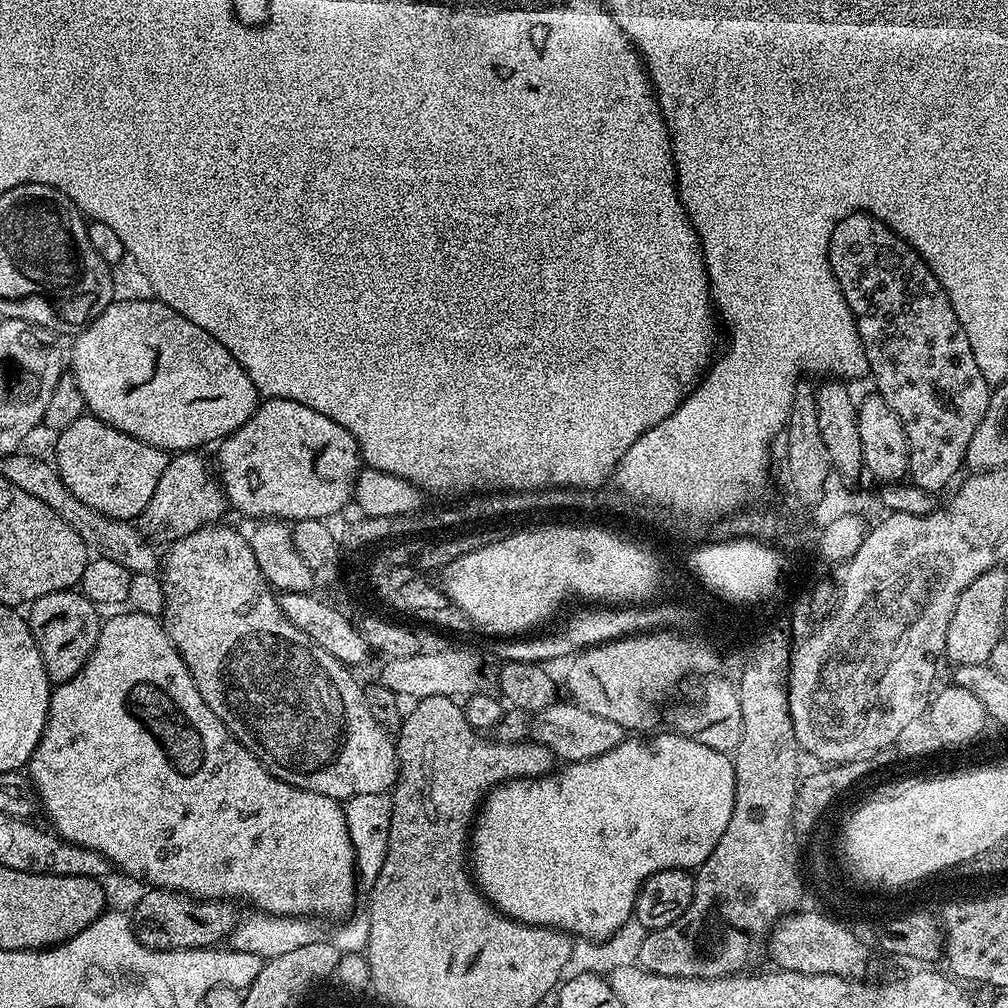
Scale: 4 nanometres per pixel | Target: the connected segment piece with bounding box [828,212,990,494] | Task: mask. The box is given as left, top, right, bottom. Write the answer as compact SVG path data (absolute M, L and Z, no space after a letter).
M852 212L846 218L842 218L834 226L828 243L828 261L830 270L840 287L840 293L844 296L844 304L852 311L856 319L856 329L860 335L860 345L864 347L864 353L868 359L868 371L871 379L876 379L875 391L887 404L892 407L894 414L904 427L904 433L908 439L908 471L911 483L917 484L922 490L943 493L943 488L955 478L966 464L970 438L974 438L974 430L978 430L978 422L982 422L982 414L986 414L986 406L990 395L988 379L978 370L978 362L974 362L974 350L970 350L970 338L966 338L966 330L962 330L962 322L958 322L958 314L954 314L954 306L950 306L950 298L938 281L936 275L930 270L930 266L911 246L900 237L892 228L888 228L878 218L869 216L866 212Z

